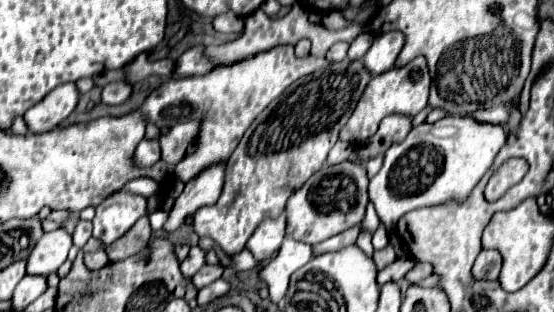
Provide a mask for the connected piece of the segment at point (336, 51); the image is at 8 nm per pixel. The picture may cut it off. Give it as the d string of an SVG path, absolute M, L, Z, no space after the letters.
M338 42L338 44L334 44L334 46L328 50L326 58L332 60L332 62L338 62L338 60L344 60L344 58L346 58L346 52L348 52L348 44L346 44L346 42Z

